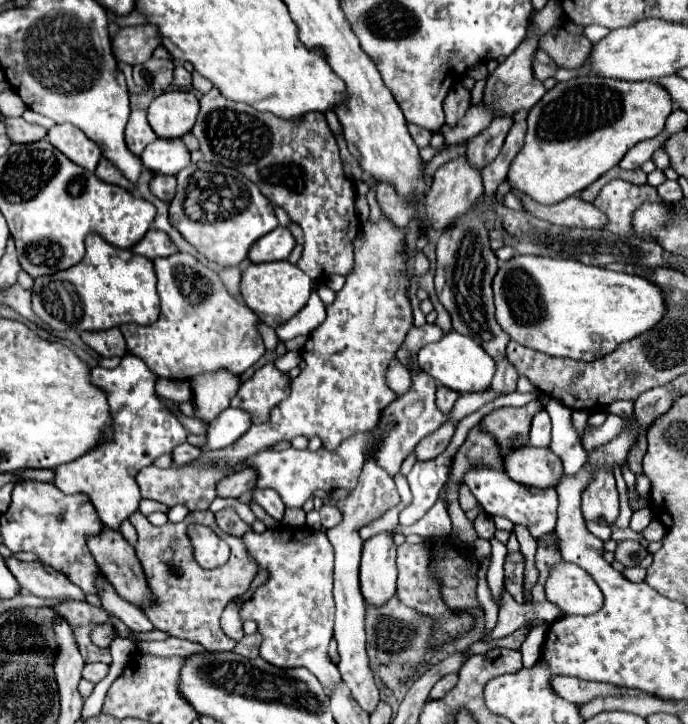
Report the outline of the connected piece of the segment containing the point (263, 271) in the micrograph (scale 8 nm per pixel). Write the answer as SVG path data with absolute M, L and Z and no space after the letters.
M249 262L247 268L243 268L241 278L241 296L243 302L259 316L261 322L265 322L271 328L277 328L285 324L289 318L293 318L309 300L311 294L311 278L295 264L283 262L267 262L267 264L253 264Z

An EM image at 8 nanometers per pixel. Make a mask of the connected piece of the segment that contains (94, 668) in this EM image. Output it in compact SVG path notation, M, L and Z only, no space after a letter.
M97 662L97 664L85 664L83 678L93 682L93 684L97 684L97 682L101 682L107 676L107 672L109 672L109 664L101 664L101 662Z

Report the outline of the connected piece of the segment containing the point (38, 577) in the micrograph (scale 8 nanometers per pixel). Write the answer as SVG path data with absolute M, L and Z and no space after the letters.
M15 556L7 558L5 562L7 562L11 574L17 578L21 590L27 590L41 598L85 602L83 590L79 586L71 584L61 572L47 568L41 562L21 562Z

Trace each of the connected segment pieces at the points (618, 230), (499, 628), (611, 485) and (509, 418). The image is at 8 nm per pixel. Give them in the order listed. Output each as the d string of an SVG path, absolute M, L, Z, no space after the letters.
M617 178L603 187L593 204L609 218L605 230L615 232L619 236L621 234L635 236L631 228L631 212L639 208L639 204L643 204L645 200L665 203L659 198L655 187L649 184L634 185Z
M503 592L503 600L505 600L505 606L499 610L497 626L487 634L485 640L497 640L513 634L517 628L527 626L529 618L543 618L547 622L553 622L559 618L559 612L555 612L553 604L547 604L547 602L517 604L515 600L511 600L511 596L507 596L507 592Z
M597 472L591 486L583 492L583 518L585 522L599 522L613 526L619 516L619 492L613 472Z
M533 400L521 408L499 408L491 414L487 414L481 420L481 426L493 432L493 436L499 442L501 454L505 456L509 450L529 444L529 428L531 420L537 412L543 410L543 404L539 400Z

